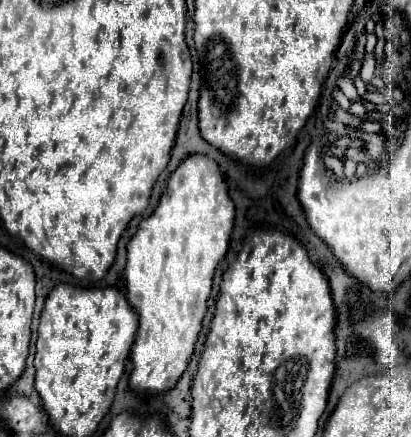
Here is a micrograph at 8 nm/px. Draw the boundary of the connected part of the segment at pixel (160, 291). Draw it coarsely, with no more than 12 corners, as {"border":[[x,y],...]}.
{"border":[[188,156],[128,242],[132,390],[194,352],[234,204]]}

